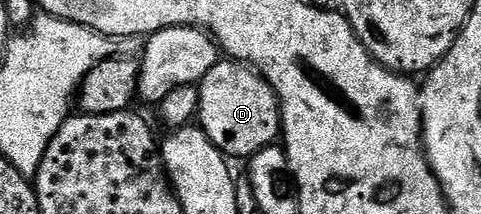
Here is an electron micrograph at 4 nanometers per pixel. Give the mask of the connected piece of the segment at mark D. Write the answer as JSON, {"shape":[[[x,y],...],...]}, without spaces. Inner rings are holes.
{"shape":[[[221,61],[217,65],[213,65],[213,69],[209,69],[209,73],[205,73],[203,82],[198,84],[199,88],[199,113],[197,116],[198,126],[203,128],[203,132],[209,137],[211,144],[217,148],[218,151],[223,152],[224,156],[232,157],[231,155],[236,155],[237,158],[246,160],[252,155],[256,155],[261,149],[272,146],[280,138],[281,135],[281,120],[279,117],[279,99],[275,95],[274,89],[265,82],[263,76],[255,70],[254,67],[240,63],[238,61]]]}

